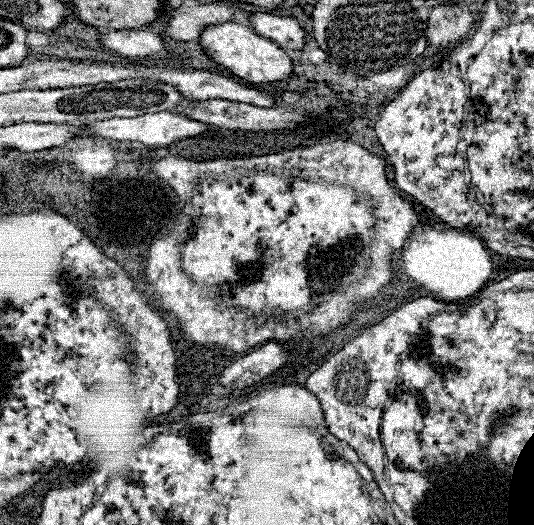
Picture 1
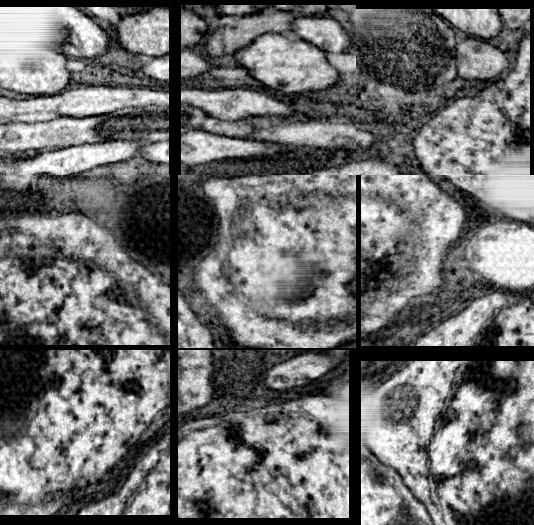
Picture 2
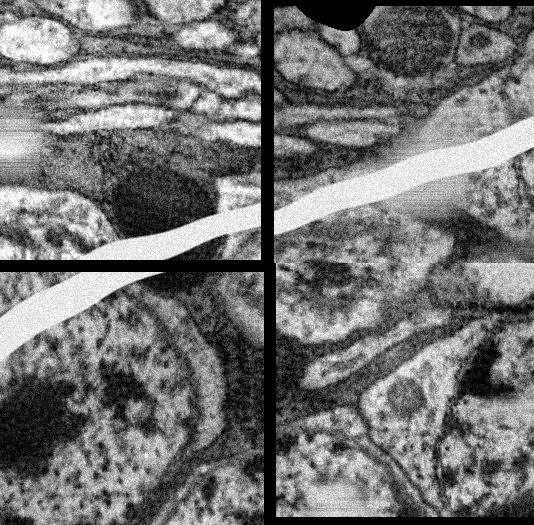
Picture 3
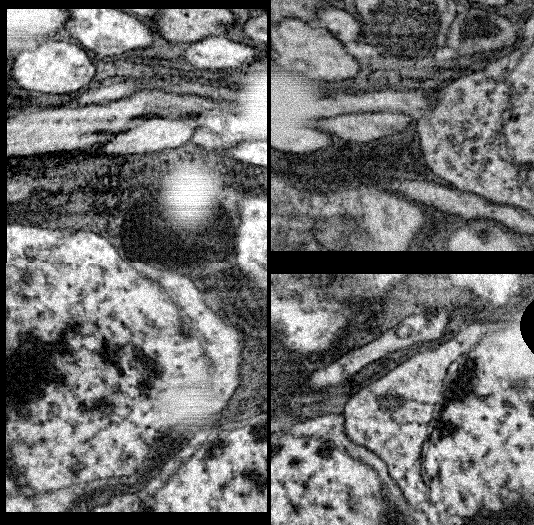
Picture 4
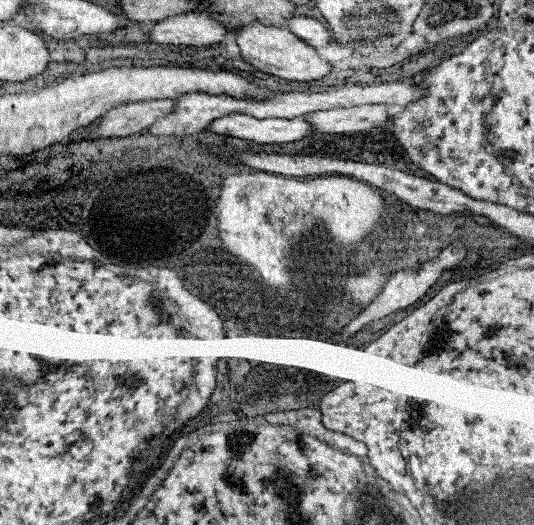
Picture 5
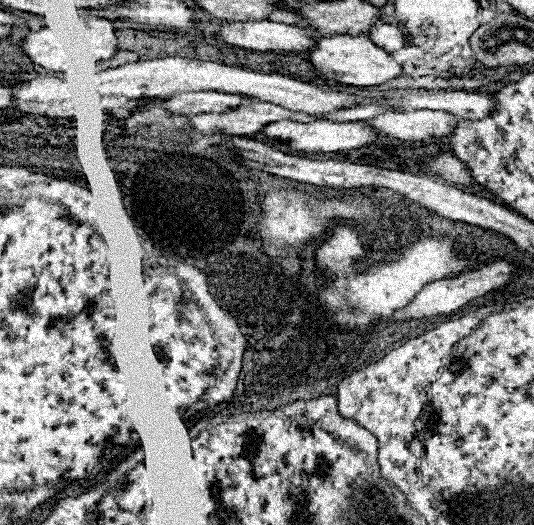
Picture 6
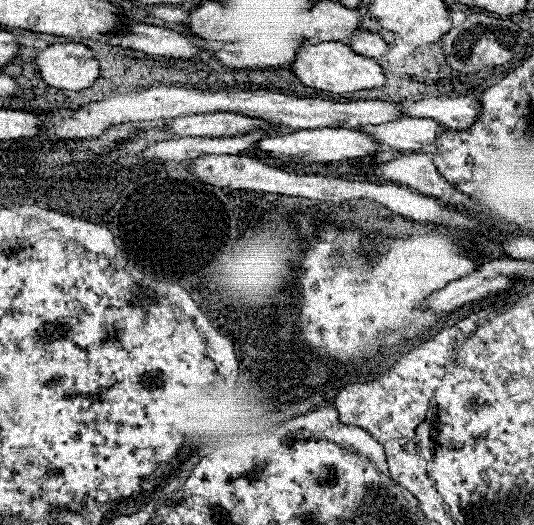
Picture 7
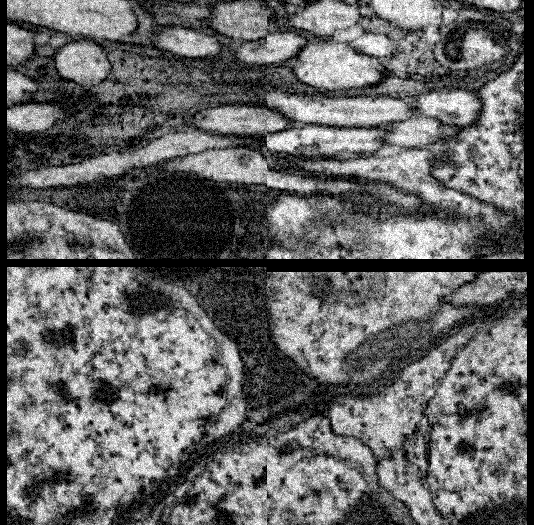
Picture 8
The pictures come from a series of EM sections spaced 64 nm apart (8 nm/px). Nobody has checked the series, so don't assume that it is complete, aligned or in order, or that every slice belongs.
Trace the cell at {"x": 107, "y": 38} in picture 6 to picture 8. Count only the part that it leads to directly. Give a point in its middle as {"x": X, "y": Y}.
{"x": 84, "y": 63}

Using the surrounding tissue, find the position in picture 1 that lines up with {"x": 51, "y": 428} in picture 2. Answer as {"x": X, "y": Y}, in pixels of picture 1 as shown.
{"x": 19, "y": 416}

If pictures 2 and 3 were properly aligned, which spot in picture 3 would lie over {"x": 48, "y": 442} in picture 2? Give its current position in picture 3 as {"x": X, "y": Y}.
{"x": 70, "y": 482}

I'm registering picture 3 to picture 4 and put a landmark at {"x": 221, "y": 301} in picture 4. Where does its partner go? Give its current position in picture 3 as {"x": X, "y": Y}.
{"x": 211, "y": 321}

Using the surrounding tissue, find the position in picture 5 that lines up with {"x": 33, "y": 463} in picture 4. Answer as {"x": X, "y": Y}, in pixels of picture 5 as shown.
{"x": 15, "y": 503}

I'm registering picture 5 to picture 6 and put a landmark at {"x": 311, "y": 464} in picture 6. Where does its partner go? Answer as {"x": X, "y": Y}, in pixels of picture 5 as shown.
{"x": 302, "y": 469}

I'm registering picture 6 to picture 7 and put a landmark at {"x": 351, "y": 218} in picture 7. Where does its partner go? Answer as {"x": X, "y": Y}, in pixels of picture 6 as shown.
{"x": 358, "y": 206}

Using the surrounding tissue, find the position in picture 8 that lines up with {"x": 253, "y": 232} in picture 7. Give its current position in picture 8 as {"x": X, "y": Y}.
{"x": 260, "y": 228}

